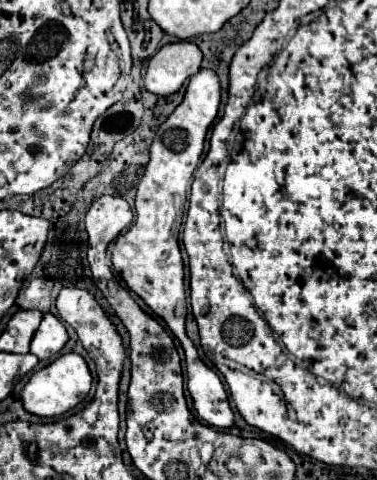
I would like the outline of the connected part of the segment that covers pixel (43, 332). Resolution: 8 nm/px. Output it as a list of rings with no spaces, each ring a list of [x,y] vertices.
[[[44,314],[40,328],[36,330],[32,344],[30,344],[30,352],[34,356],[38,356],[40,360],[48,360],[52,356],[56,356],[64,344],[70,340],[64,324],[54,316],[54,314]]]

